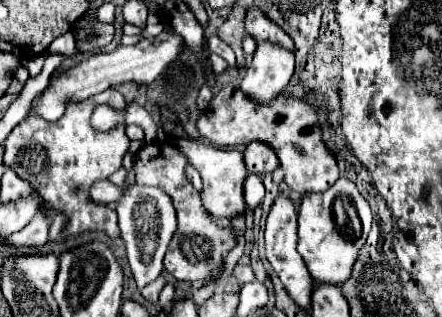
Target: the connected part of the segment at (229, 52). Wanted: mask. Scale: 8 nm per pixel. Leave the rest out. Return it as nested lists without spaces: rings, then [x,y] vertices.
[[[215,34],[209,36],[207,38],[207,48],[209,48],[209,52],[215,52],[221,58],[225,58],[231,68],[235,66],[235,52],[233,52],[233,48],[229,48],[229,44],[225,44],[219,36],[215,36]]]

